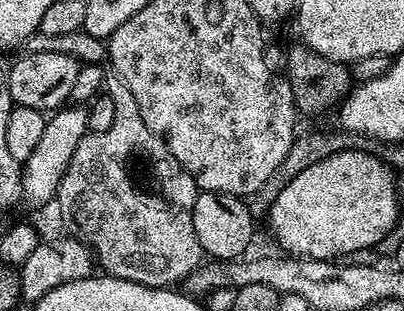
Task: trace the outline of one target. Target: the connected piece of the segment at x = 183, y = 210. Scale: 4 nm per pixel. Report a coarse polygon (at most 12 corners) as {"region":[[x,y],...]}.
{"region":[[121,81],[58,186],[107,275],[173,288],[203,266],[200,188]]}

